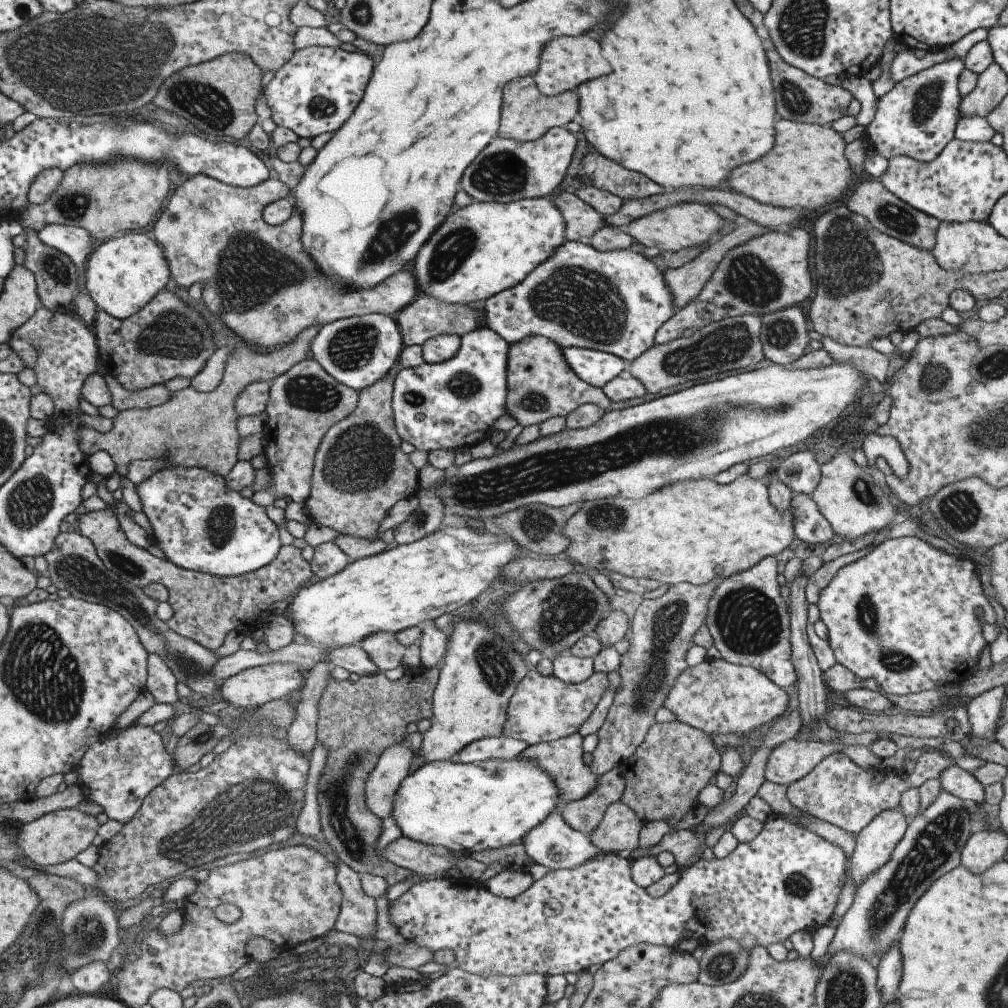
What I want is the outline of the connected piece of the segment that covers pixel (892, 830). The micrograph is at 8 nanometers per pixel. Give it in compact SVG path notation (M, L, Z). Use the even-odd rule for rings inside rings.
M897 806L876 814L856 834L855 848L850 858L855 889L866 876L885 864L906 831L908 821Z

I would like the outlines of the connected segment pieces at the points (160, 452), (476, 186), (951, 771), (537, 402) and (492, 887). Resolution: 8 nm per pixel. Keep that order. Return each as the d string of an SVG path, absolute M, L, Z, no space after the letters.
M319 327L302 330L290 343L271 351L243 347L227 357L222 378L210 392L199 392L190 385L173 393L169 400L158 407L127 409L116 412L109 431L99 433L91 427L81 430L81 450L88 458L97 451L106 452L117 467L120 476L128 473L131 461L170 461L181 467L199 467L212 475L224 477L237 462L238 432L234 400L249 383L273 380L291 366L305 359L310 342Z
M551 127L534 141L519 142L497 135L463 172L463 190L478 203L508 203L547 196L563 180L575 142L565 127Z
M956 765L945 769L940 775L940 786L954 797L970 804L984 803L984 787L970 773L958 768Z
M527 335L508 345L506 354L506 413L521 426L543 424L548 418L563 417L578 406L591 403L609 411L611 401L603 389L583 382L567 364L560 347L543 335Z
M502 868L497 874L484 880L480 886L492 895L510 899L515 898L531 886L531 875L523 870Z

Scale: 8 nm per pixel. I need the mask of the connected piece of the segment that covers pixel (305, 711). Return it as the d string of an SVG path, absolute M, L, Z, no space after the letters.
M319 663L308 672L304 688L299 692L295 718L286 730L286 742L296 753L309 758L317 740L316 718L317 701L326 685L326 678L331 672L330 663Z

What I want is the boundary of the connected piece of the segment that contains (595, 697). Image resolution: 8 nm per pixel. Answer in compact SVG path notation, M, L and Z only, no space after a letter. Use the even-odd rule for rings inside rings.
M530 668L508 700L502 734L510 739L524 740L529 748L569 736L577 732L579 726L589 718L605 688L607 677L604 672L593 672L583 682L571 684L560 681L553 675L542 676Z

